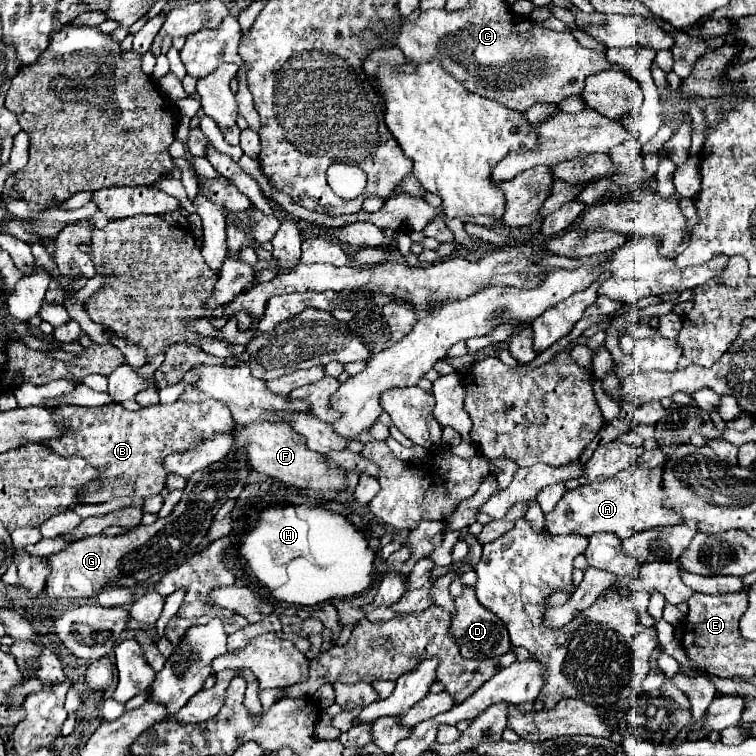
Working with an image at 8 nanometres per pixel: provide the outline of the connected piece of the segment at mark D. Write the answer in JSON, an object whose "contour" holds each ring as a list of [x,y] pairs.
{"contour":[[[464,587],[462,595],[454,601],[454,605],[456,605],[456,617],[450,625],[450,633],[454,635],[464,659],[490,659],[490,657],[500,657],[510,651],[512,645],[508,639],[506,625],[494,613],[490,613],[478,603],[472,587]]]}

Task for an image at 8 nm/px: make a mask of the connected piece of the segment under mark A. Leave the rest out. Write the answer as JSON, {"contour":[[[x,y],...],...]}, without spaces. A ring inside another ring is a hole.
{"contour":[[[660,449],[644,451],[628,465],[628,469],[616,473],[612,479],[594,481],[572,491],[566,491],[552,513],[546,515],[546,531],[552,535],[580,533],[590,537],[592,533],[614,533],[620,539],[628,539],[638,531],[654,527],[672,527],[684,523],[682,515],[664,507],[666,493],[662,489],[662,473],[666,455]]]}

